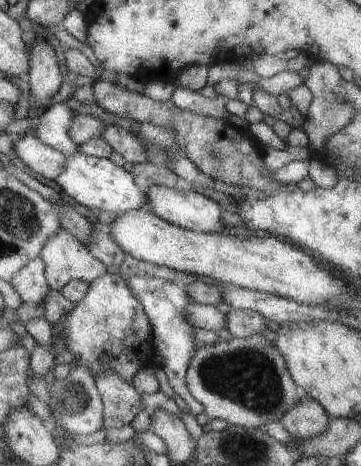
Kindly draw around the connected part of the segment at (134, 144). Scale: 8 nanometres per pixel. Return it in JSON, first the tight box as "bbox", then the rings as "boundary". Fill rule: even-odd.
{"bbox":[100,124,150,165],"boundary":[[[115,124],[109,125],[101,132],[100,138],[103,138],[126,162],[133,165],[150,162],[143,144],[125,128],[117,127]]]}

